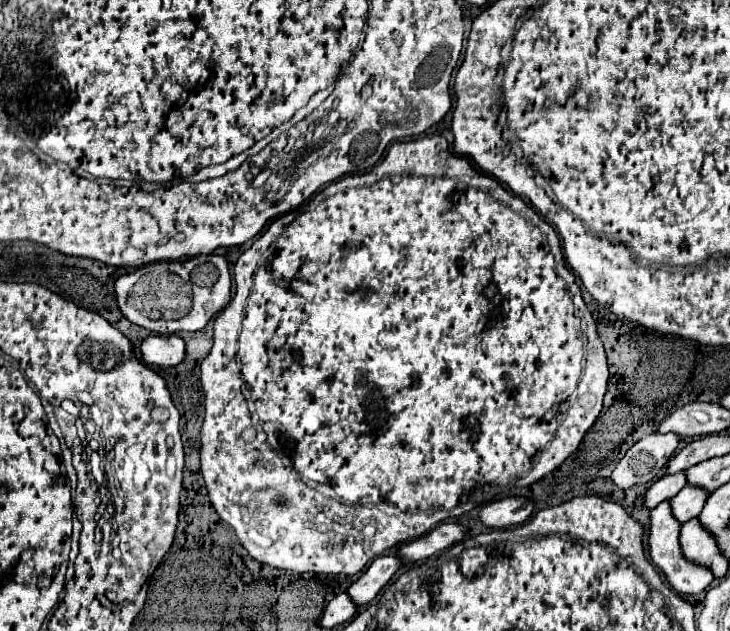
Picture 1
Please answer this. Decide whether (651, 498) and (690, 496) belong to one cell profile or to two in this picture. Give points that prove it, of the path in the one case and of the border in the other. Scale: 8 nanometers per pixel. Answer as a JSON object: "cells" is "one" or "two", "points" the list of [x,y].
{"cells":"two","points":[[671,500],[672,497],[678,495],[678,493],[687,484]]}

